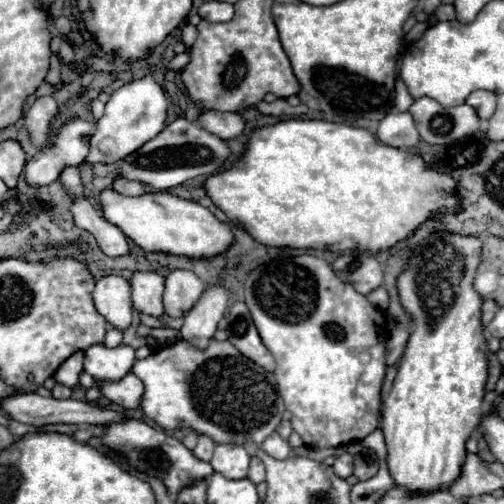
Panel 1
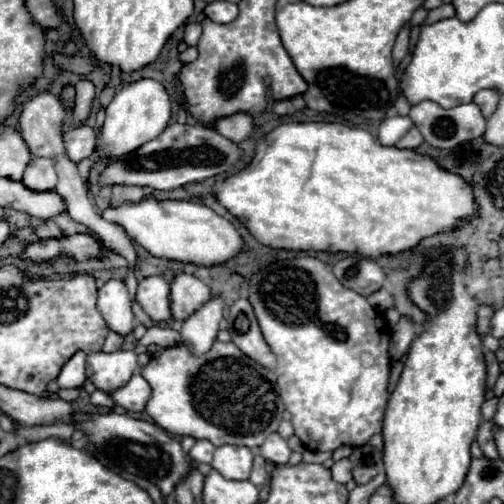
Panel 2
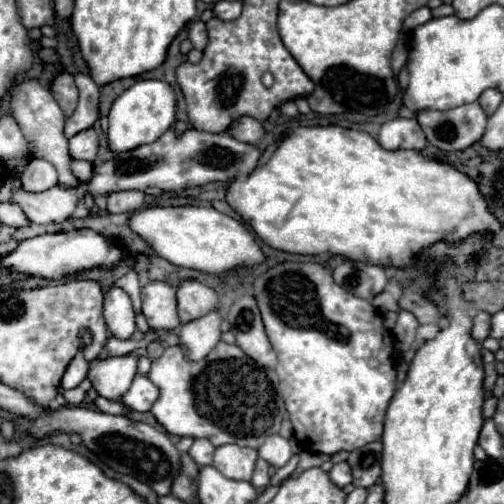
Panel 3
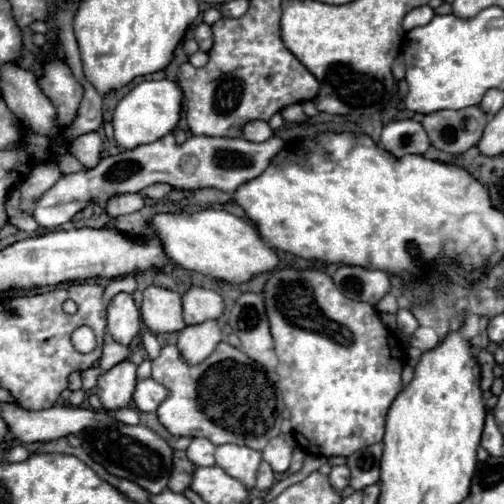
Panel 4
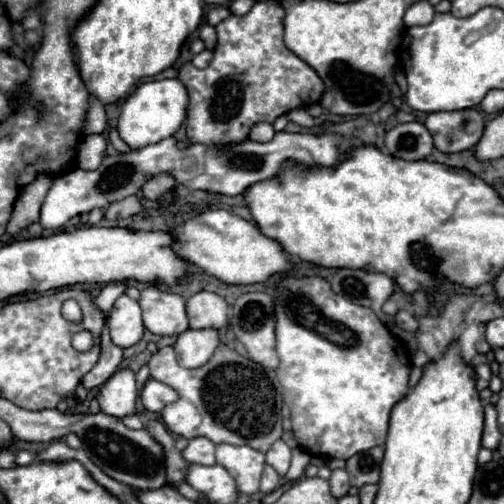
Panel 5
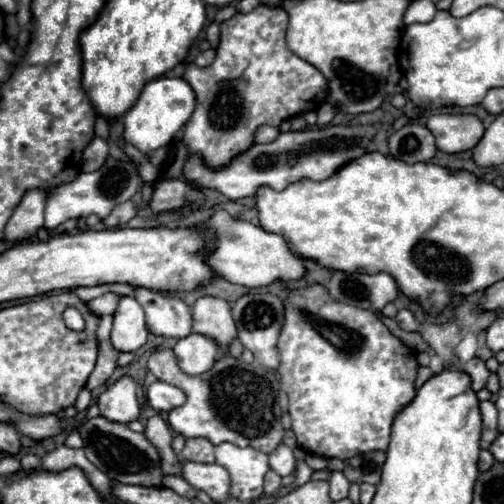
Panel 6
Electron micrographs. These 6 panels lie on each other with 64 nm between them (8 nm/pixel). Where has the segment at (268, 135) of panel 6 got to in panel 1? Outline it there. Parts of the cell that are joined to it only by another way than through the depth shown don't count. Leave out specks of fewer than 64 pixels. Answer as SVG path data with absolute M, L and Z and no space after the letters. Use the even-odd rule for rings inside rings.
M202 112L200 122L206 126L208 132L232 140L238 138L244 132L244 118L240 114L230 114L230 112Z

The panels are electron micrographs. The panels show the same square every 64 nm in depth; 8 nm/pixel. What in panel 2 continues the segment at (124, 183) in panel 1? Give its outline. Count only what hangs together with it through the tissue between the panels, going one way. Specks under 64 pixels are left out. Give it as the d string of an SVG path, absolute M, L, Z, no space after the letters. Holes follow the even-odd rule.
M116 186L112 188L112 200L110 206L118 208L128 202L142 202L144 200L144 190L142 188L128 188L128 186Z

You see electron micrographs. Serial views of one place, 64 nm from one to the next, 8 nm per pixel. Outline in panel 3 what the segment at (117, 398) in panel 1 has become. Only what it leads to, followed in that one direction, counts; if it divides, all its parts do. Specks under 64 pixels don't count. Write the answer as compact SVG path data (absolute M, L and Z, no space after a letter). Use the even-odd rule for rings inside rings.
M136 374L134 382L132 382L132 388L124 394L122 402L130 408L130 410L136 410L136 412L148 412L152 408L152 404L158 400L160 396L160 390L152 384L152 380L148 380L146 376L140 376Z

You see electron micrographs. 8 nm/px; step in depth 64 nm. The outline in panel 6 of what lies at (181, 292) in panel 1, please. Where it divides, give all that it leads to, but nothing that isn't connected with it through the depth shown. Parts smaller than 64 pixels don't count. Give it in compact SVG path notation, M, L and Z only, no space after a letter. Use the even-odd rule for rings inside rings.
M204 296L196 300L196 304L192 306L192 316L194 316L192 324L194 332L212 338L224 350L228 350L230 344L238 338L230 304L226 300Z

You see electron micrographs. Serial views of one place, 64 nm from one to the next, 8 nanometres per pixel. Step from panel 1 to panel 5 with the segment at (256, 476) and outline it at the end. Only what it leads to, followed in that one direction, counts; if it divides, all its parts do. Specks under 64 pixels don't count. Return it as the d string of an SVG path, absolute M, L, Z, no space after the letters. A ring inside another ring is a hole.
M266 466L264 476L262 476L262 482L260 482L260 490L262 490L264 494L270 494L270 492L274 492L278 486L280 486L280 476L278 476L278 472L276 472L272 466Z

